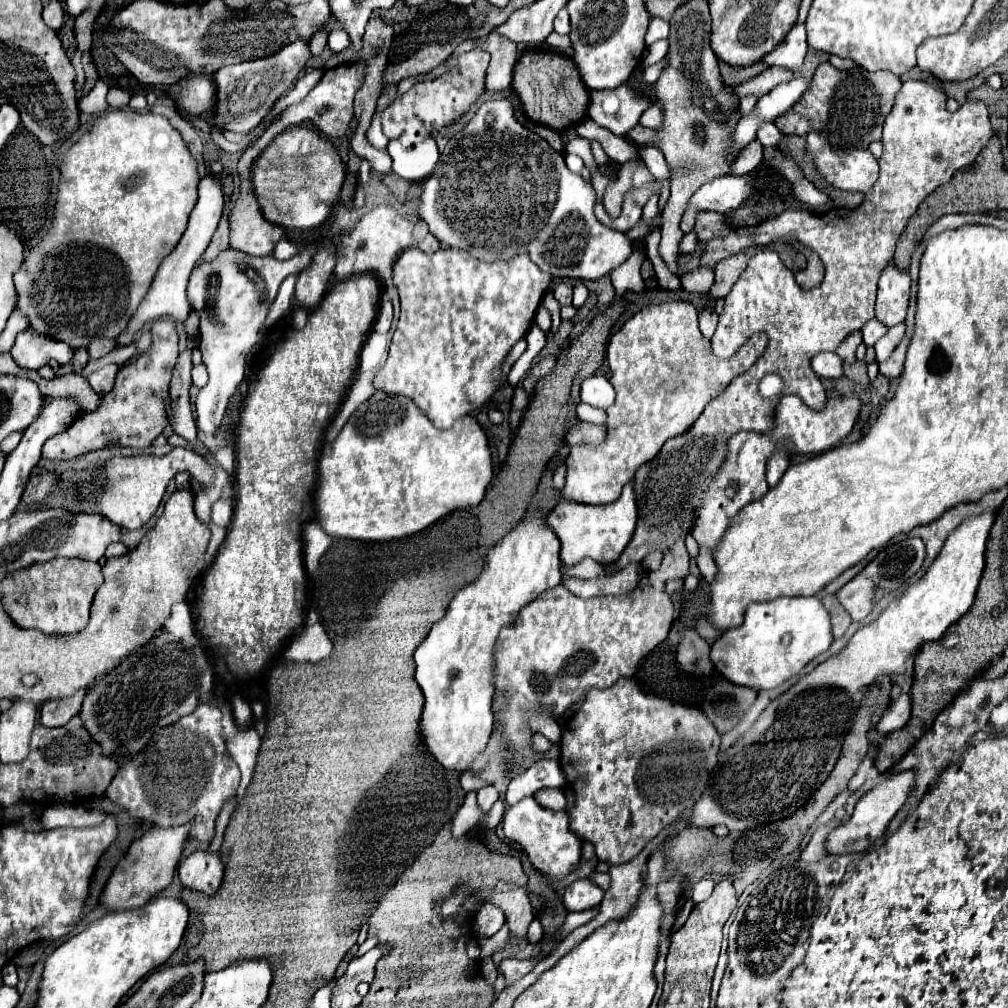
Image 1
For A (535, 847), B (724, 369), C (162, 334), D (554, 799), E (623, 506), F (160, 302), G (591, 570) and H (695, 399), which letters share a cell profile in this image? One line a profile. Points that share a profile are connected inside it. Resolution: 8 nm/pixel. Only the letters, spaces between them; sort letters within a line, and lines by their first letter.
A
B H
C
D
E
F
G

